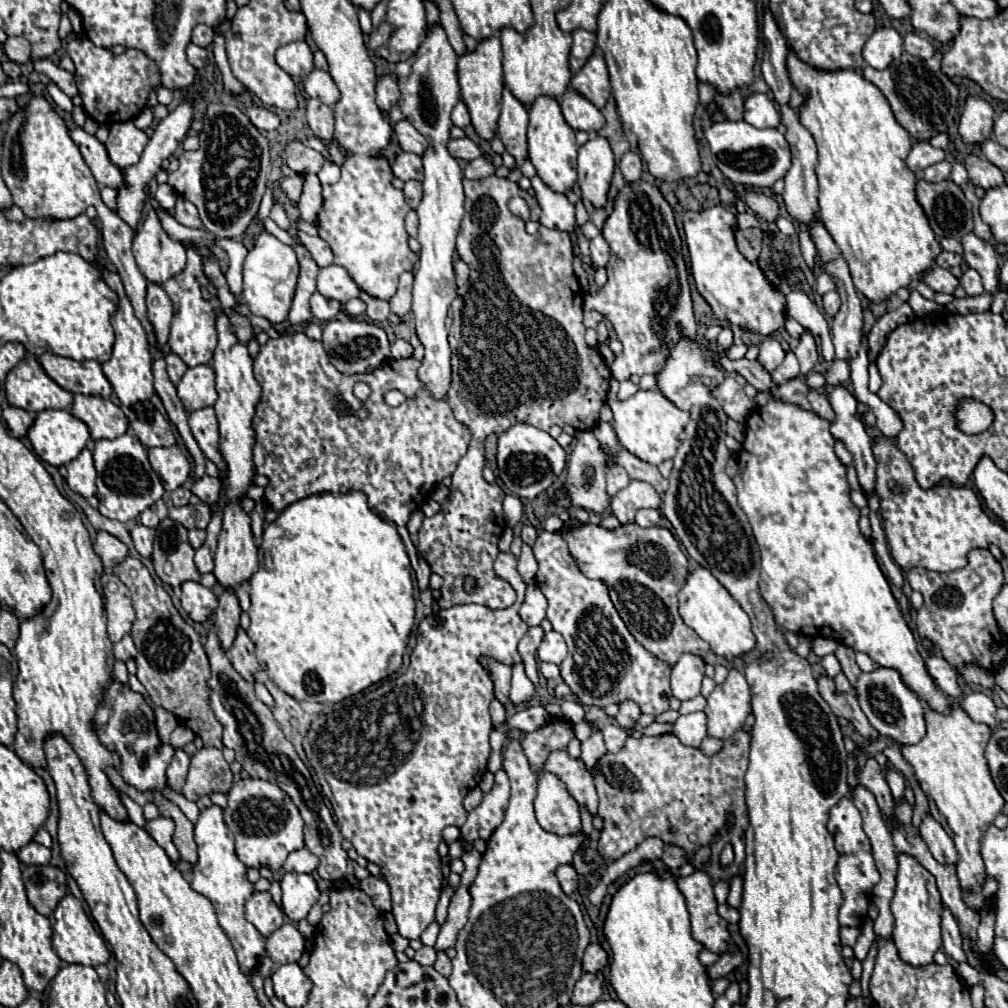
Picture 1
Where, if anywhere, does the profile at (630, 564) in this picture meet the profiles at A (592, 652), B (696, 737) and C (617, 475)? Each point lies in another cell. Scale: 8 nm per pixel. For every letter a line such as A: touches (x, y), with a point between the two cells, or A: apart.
A: touches (611, 602)
B: apart
C: apart

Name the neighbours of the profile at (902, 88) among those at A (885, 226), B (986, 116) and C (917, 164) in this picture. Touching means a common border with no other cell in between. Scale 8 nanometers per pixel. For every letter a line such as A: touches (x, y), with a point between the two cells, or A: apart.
A: touches (888, 103)
B: touches (957, 115)
C: touches (921, 140)

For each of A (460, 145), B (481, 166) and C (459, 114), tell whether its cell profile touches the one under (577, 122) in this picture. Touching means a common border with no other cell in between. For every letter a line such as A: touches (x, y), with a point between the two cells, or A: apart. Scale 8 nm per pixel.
A: apart
B: apart
C: apart

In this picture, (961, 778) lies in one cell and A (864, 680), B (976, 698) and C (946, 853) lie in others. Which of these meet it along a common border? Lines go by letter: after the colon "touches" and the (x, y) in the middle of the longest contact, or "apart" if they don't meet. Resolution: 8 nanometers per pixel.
A: touches (925, 730)
B: touches (971, 718)
C: touches (953, 842)

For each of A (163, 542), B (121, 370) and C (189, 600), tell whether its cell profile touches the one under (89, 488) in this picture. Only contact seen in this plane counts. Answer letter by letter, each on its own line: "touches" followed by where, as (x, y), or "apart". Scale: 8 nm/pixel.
A: apart
B: apart
C: apart

